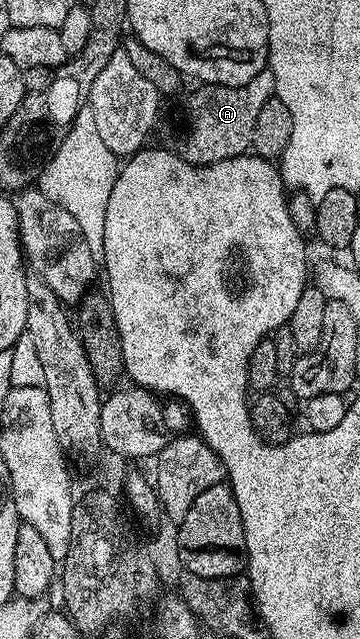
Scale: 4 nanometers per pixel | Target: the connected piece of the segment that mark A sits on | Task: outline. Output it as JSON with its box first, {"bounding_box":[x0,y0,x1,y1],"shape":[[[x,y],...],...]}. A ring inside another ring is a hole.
{"bounding_box":[182,68,275,164],"shape":[[[265,68],[244,85],[198,86],[199,90],[187,101],[187,134],[183,137],[182,152],[203,153],[202,164],[217,163],[221,159],[240,157],[251,149],[253,123],[267,100],[275,96],[275,80],[270,68]]]}

